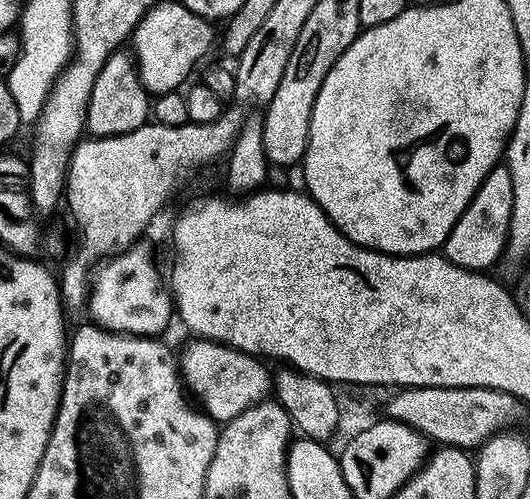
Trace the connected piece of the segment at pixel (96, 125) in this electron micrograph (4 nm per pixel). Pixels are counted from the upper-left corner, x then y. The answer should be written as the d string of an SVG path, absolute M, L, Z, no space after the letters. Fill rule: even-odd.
M116 50L101 66L97 82L93 82L93 94L87 107L86 131L92 137L120 136L137 130L149 120L149 94L139 81L139 70L135 66L135 57L130 51Z

